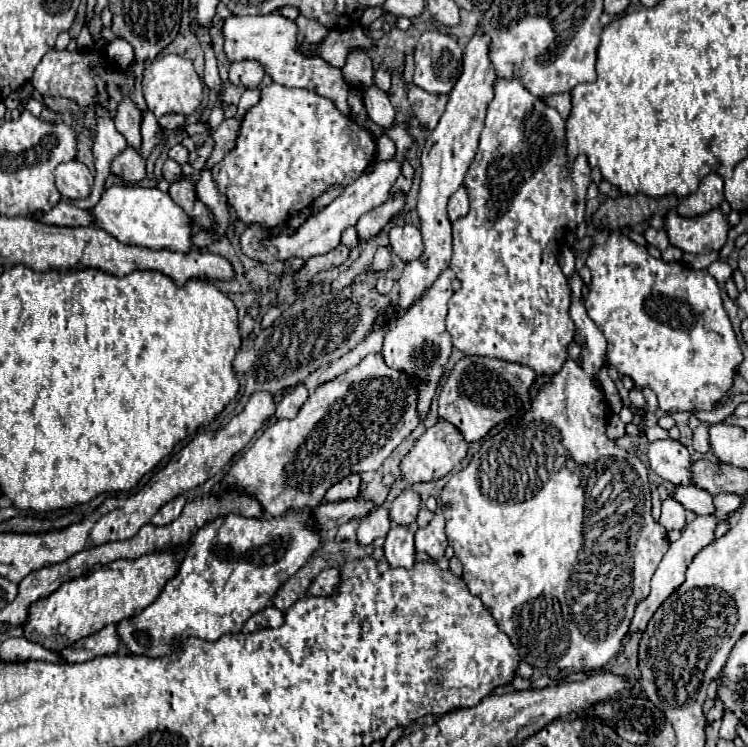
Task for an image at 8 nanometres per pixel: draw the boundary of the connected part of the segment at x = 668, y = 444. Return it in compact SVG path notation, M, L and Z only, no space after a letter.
M655 440L649 444L649 462L657 476L673 484L691 484L691 458L679 440Z

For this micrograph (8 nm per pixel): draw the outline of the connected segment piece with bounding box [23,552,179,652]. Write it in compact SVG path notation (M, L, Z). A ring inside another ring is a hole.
M153 552L137 560L115 560L105 566L91 568L85 576L69 580L49 596L29 606L23 636L41 644L47 650L61 652L77 640L99 632L107 624L119 624L125 618L137 616L145 606L153 604L161 594L165 582L175 576L179 564L171 552Z

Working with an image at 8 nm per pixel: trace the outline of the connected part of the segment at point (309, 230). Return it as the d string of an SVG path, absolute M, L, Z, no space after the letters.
M349 90L349 106L353 116L357 116L357 124L361 124L363 128L369 128L375 134L387 134L395 144L397 144L397 156L389 162L377 162L375 170L369 174L361 174L353 184L345 186L345 190L341 192L341 196L337 196L329 206L325 206L321 212L309 216L293 234L287 232L287 224L279 224L277 228L265 228L261 224L249 224L243 234L241 234L241 252L249 258L255 258L259 262L277 262L277 260L289 260L289 258L301 258L301 260L309 260L317 254L325 254L329 250L333 250L339 242L341 242L341 234L349 228L355 226L357 220L381 206L383 202L389 200L389 190L393 186L393 182L397 180L399 172L401 172L401 162L405 160L405 150L411 146L411 136L407 132L407 124L399 124L393 128L379 128L375 126L369 118L367 118L367 110L363 106L363 96L359 90Z

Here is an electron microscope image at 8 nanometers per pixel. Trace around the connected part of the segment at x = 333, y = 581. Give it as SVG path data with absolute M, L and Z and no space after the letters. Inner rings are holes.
M327 568L313 580L313 584L309 586L309 594L311 596L335 596L339 586L341 586L339 570L337 568Z

